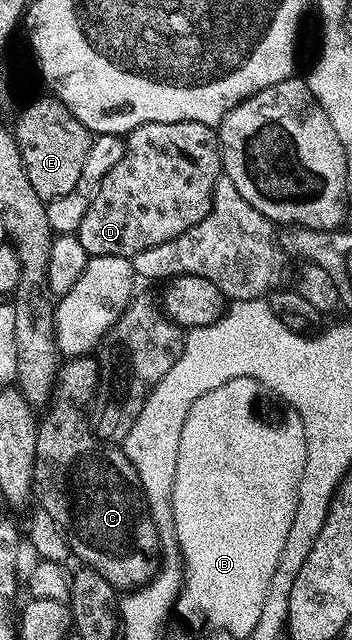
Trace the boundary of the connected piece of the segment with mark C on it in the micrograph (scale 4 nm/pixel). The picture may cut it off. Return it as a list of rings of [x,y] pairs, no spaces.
[[[93,355],[68,358],[58,368],[51,404],[44,410],[45,418],[40,418],[37,427],[33,497],[36,504],[48,511],[51,519],[61,526],[69,541],[70,554],[78,557],[84,568],[103,575],[114,590],[132,591],[148,585],[156,577],[161,567],[161,537],[149,513],[149,504],[145,501],[145,492],[131,459],[127,459],[124,448],[99,440],[93,433],[90,418],[81,410],[81,405],[94,404],[98,376],[97,359]]]

